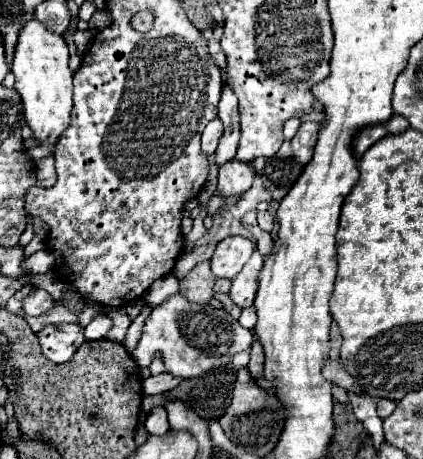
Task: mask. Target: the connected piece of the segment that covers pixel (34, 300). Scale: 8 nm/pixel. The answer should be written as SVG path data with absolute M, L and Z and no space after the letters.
M34 289L30 295L24 297L22 307L24 307L26 315L42 315L42 313L54 309L56 303L50 297L50 293L46 293L44 289Z

